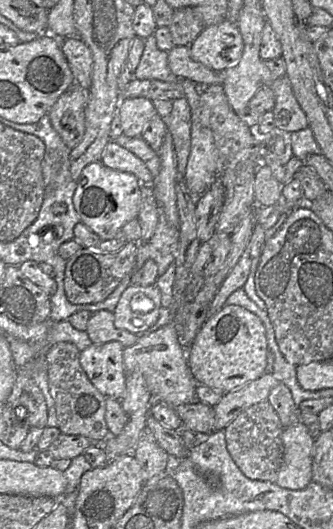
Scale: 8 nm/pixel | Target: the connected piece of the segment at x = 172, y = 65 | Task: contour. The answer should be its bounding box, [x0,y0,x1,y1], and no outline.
[168,46,223,85]

